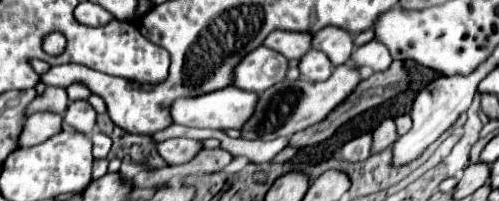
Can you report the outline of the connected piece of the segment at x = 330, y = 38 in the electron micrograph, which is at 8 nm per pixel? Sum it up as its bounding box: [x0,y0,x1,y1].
[313,27,353,67]

